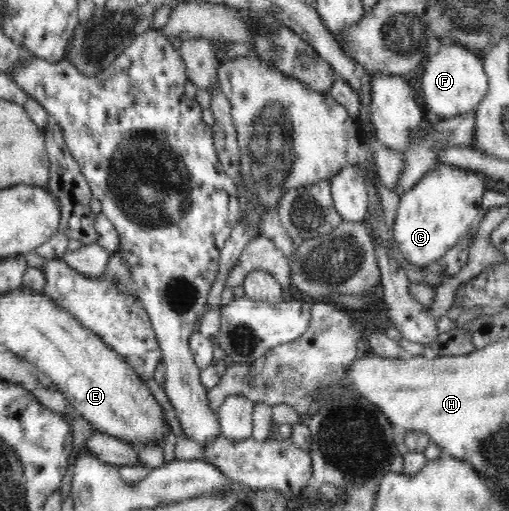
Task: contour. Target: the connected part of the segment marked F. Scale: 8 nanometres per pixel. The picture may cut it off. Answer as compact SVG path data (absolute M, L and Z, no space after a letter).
M444 42L438 52L428 59L428 64L424 66L422 74L422 98L426 102L425 110L430 110L444 118L460 116L465 112L476 109L478 103L483 100L488 92L488 76L483 68L482 56L476 55L471 49L463 47L456 42Z

